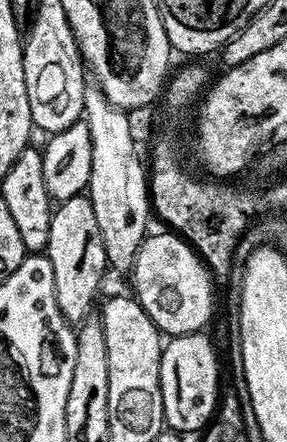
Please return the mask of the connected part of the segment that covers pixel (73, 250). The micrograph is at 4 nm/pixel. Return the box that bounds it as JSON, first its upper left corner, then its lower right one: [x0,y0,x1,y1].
[46,194,109,325]

